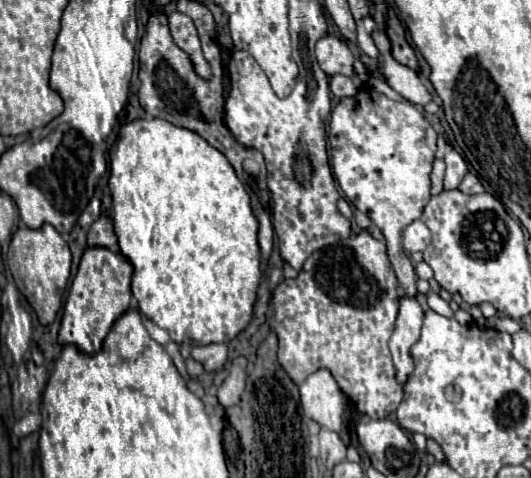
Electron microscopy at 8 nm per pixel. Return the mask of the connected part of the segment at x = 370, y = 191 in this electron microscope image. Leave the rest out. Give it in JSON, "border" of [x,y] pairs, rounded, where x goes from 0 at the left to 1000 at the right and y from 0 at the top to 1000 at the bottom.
{"border":[[[680,182],[672,199],[650,203],[627,224],[620,303],[638,391],[650,412],[718,479],[740,567],[763,617],[785,621],[785,575],[755,517],[755,483],[793,454],[793,441],[812,416],[808,366],[823,312],[819,270],[782,220],[736,211],[702,182]]]}

